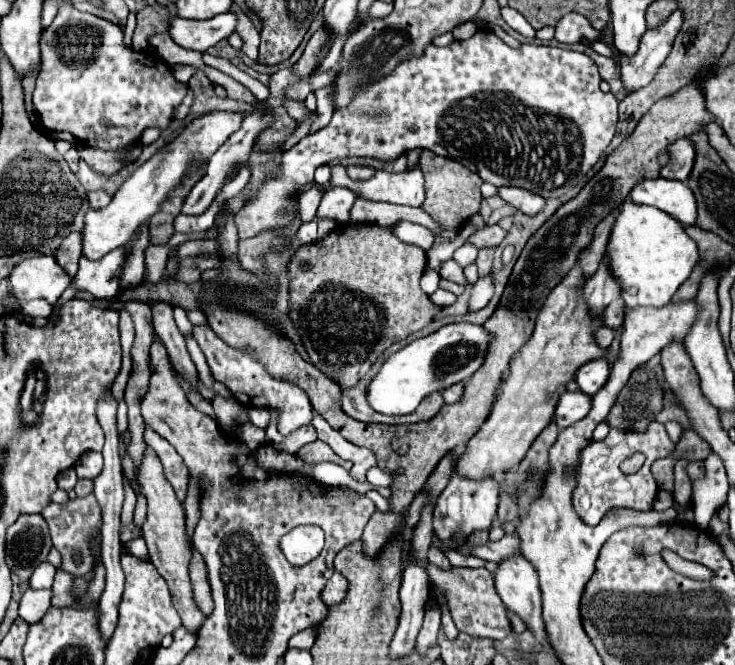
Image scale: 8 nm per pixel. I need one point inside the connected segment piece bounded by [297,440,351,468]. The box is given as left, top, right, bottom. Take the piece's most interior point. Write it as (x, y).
(317, 451)

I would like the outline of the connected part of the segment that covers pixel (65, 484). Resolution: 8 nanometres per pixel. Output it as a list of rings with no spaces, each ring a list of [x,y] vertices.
[[[69,468],[69,470],[61,472],[59,478],[57,478],[57,482],[59,482],[59,488],[63,488],[63,490],[75,488],[75,484],[77,484],[77,474],[75,474],[75,470]]]

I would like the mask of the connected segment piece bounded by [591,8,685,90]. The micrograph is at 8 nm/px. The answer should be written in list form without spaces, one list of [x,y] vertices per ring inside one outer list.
[[[677,8],[677,10],[667,18],[667,22],[663,22],[663,24],[657,26],[657,28],[647,30],[647,32],[641,36],[639,50],[637,50],[637,54],[633,54],[633,58],[625,58],[625,54],[621,54],[615,46],[607,46],[607,44],[601,44],[601,42],[593,42],[591,49],[595,50],[597,54],[601,54],[601,56],[609,56],[609,58],[619,56],[619,64],[621,64],[621,72],[623,72],[623,82],[625,82],[625,86],[627,86],[629,90],[639,90],[639,88],[647,86],[647,84],[655,78],[659,66],[661,66],[661,64],[665,62],[665,58],[669,56],[669,52],[671,52],[671,48],[673,48],[673,42],[675,42],[675,36],[677,36],[679,30],[681,30],[683,18],[685,18],[685,16],[683,16],[683,10]]]

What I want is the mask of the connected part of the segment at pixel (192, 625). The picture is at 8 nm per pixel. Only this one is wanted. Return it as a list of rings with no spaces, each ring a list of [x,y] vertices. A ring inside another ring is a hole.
[[[149,446],[145,448],[145,460],[141,460],[141,466],[133,466],[133,460],[129,458],[129,454],[125,450],[123,476],[127,478],[127,482],[133,488],[133,492],[135,494],[143,494],[145,500],[147,500],[147,518],[145,518],[145,524],[141,526],[141,530],[143,530],[143,538],[145,538],[147,548],[149,548],[151,564],[165,578],[165,582],[167,582],[167,586],[171,590],[173,606],[179,612],[183,626],[189,632],[199,632],[199,628],[205,622],[205,618],[203,618],[203,614],[199,612],[199,608],[193,602],[193,588],[191,588],[191,580],[189,580],[191,544],[187,542],[187,536],[185,536],[183,506],[177,500],[173,488],[169,486],[157,454]]]

